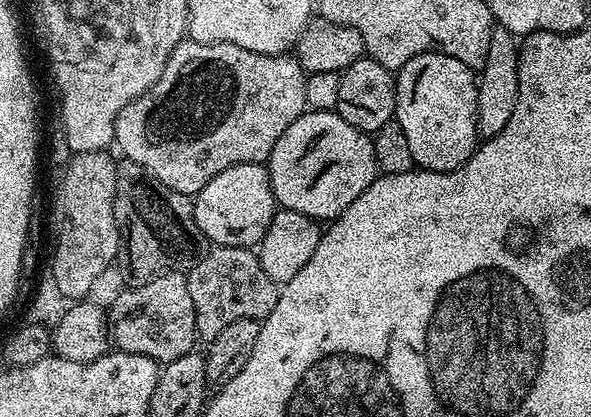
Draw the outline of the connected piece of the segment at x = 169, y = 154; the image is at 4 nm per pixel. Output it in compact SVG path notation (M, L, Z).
M181 40L174 48L174 52L170 52L170 56L166 60L166 68L162 68L162 76L158 76L158 80L145 94L138 96L130 104L126 104L126 108L122 108L122 112L116 118L115 149L120 149L127 161L138 164L145 172L159 180L162 185L170 187L171 190L179 194L195 196L199 190L206 188L206 184L210 184L210 180L214 180L214 176L218 176L218 172L226 172L226 168L238 164L250 164L251 162L267 163L274 144L278 144L278 136L282 136L282 132L286 132L286 128L290 128L290 124L294 124L294 120L298 120L298 116L305 113L305 77L304 69L297 64L295 57L292 56L259 54L225 42Z

